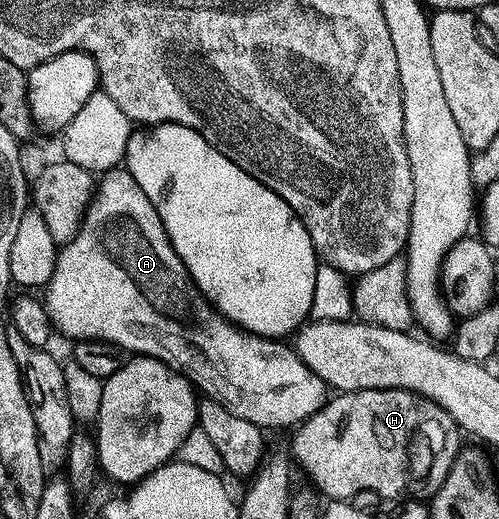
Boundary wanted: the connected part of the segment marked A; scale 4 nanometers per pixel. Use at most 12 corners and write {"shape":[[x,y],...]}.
{"shape":[[124,166],[44,292],[54,329],[161,360],[263,430],[327,385],[195,286]]}

